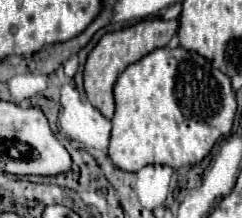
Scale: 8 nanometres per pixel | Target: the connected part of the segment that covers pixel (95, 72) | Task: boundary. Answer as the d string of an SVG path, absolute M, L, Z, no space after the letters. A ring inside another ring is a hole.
M146 19L140 23L134 23L130 27L124 27L120 31L106 33L98 45L88 55L86 67L84 67L84 89L88 95L88 101L106 117L112 119L114 115L114 83L118 75L130 65L140 61L144 55L148 55L154 49L166 47L172 35L178 31L178 21L164 21L164 19Z

